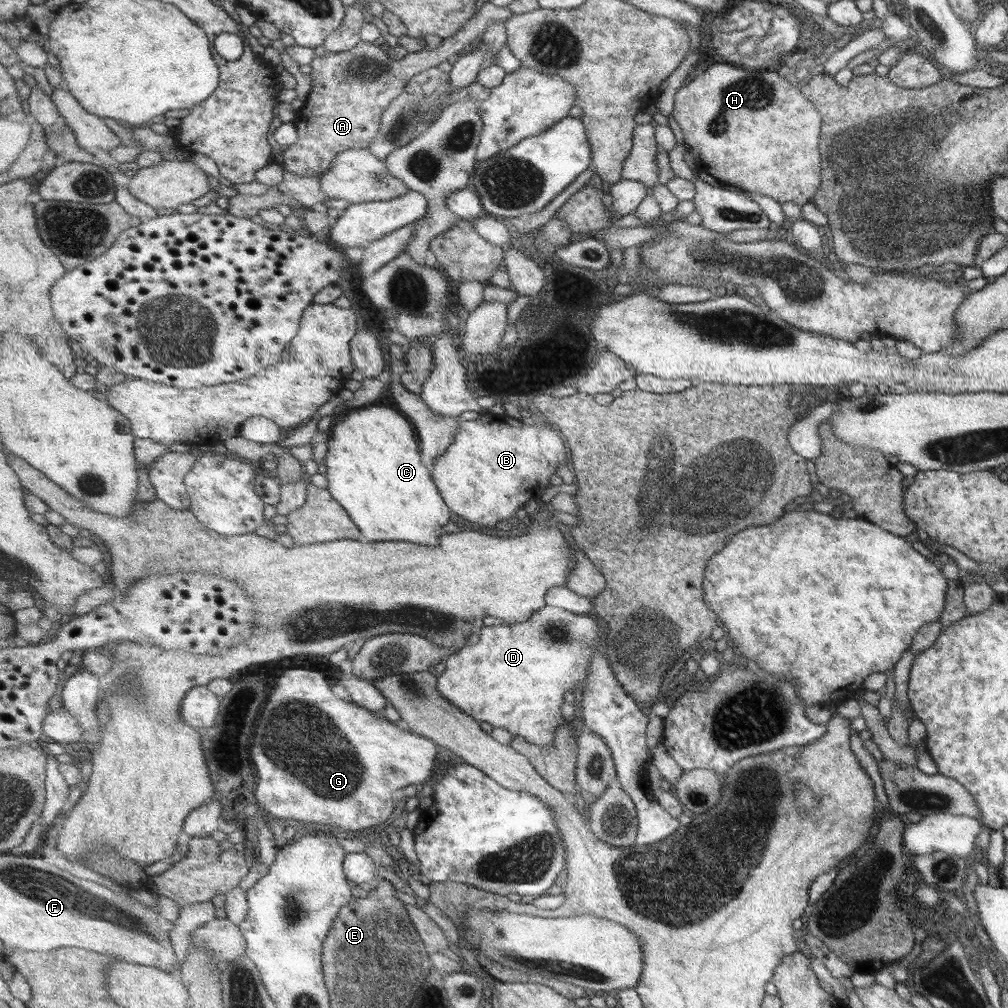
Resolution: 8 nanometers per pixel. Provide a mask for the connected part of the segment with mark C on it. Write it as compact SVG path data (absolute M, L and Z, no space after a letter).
M369 406L352 410L336 420L329 429L327 468L328 492L342 504L371 542L407 541L424 545L438 543L443 526L451 522L452 510L447 507L434 476L422 455L417 430L403 413L387 406Z

